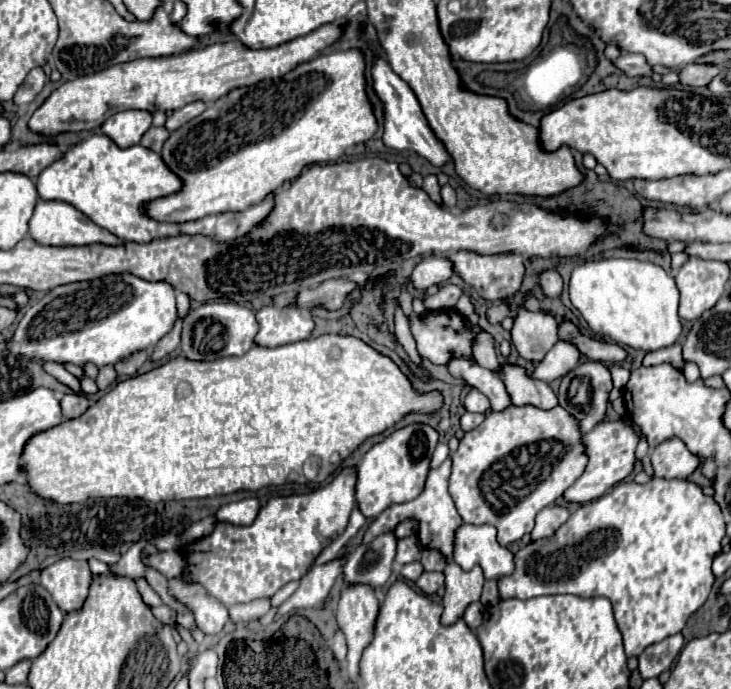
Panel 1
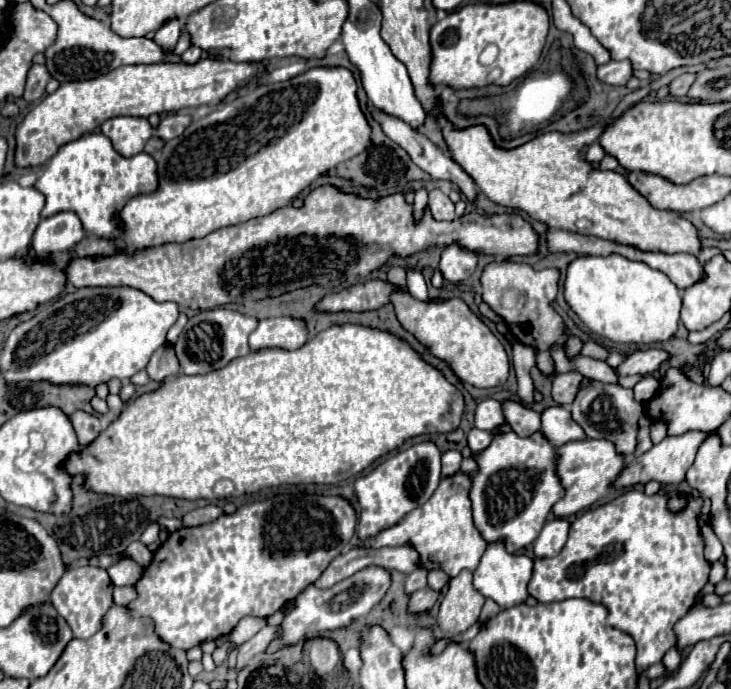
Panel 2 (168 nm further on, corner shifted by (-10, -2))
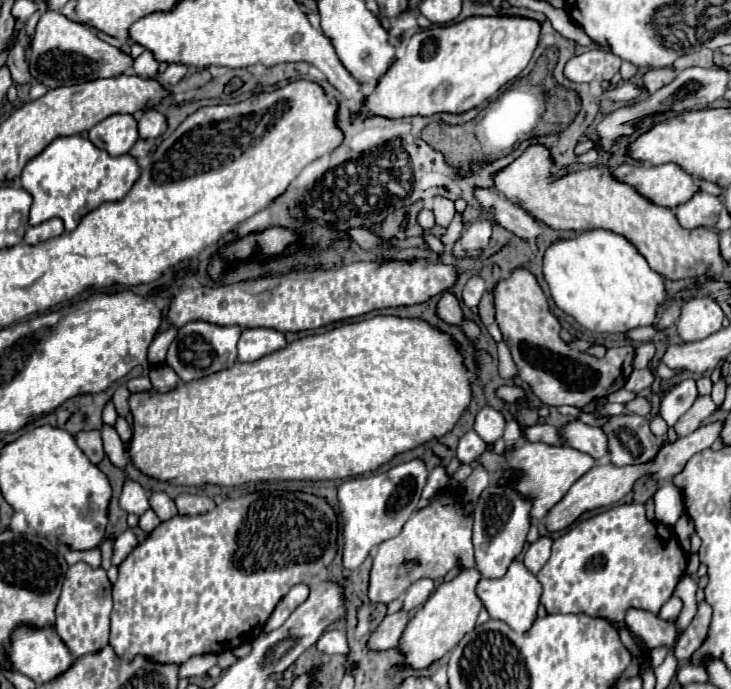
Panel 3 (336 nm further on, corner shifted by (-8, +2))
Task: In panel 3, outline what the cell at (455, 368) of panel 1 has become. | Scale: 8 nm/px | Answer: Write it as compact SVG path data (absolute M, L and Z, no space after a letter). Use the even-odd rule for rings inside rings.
M532 425L526 429L526 439L528 441L540 441L546 445L564 445L560 439L560 433L552 425Z

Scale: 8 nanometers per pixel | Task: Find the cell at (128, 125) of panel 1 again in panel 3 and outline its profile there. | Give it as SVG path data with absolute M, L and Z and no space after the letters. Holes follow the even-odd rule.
M110 115L88 131L88 139L110 155L124 155L138 139L138 125L132 115Z

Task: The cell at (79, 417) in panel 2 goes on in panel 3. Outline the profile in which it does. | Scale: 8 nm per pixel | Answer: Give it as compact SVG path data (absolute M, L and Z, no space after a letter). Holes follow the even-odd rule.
M80 431L76 435L76 443L78 447L84 451L84 455L98 465L104 459L104 449L102 449L102 437L100 431Z

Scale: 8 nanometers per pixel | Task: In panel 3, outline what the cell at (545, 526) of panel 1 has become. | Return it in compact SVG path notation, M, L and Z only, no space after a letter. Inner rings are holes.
M540 537L536 543L532 543L524 555L524 565L530 573L538 573L544 563L548 561L550 557L550 547L552 547L552 541L548 537Z

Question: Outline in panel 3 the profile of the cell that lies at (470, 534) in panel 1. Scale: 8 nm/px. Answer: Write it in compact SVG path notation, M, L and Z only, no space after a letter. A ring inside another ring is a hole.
M514 561L502 579L480 579L478 583L478 597L484 603L486 611L490 613L490 619L504 621L516 633L526 633L536 621L540 595L542 587L538 579L524 567L522 561Z

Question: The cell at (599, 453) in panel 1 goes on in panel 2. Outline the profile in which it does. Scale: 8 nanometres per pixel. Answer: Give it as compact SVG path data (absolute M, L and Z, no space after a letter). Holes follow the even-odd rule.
M578 439L572 443L566 443L560 447L560 463L558 463L558 475L564 483L566 495L554 505L556 517L568 517L576 515L578 511L588 509L596 501L604 499L606 493L612 489L612 483L618 479L618 475L626 467L626 455L616 451L616 445L608 439Z

